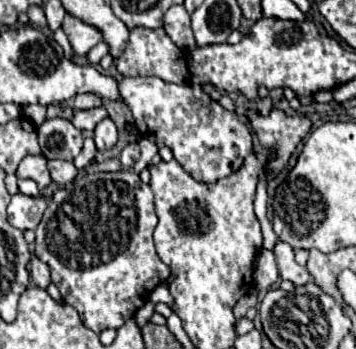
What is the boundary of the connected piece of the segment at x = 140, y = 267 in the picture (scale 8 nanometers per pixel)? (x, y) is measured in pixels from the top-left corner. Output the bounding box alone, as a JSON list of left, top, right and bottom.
[34,169,170,333]

